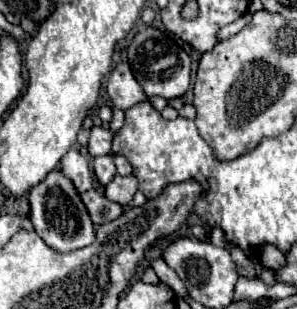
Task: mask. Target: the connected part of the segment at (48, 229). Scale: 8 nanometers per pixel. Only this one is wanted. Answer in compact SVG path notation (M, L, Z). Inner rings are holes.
M59 168L49 172L43 182L39 182L37 186L33 186L29 190L29 204L31 204L29 218L35 226L35 232L55 252L73 252L73 250L79 250L79 248L93 244L95 228L93 228L93 222L89 218L89 212L87 212L85 204L81 202L71 180L65 178Z

